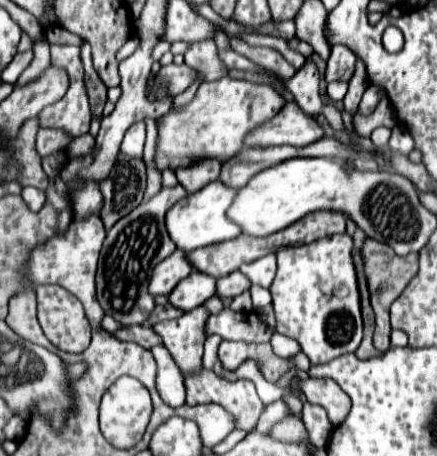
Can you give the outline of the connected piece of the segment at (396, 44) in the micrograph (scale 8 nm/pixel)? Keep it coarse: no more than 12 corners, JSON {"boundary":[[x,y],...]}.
{"boundary":[[389,26],[382,41],[387,51],[402,49],[404,37],[398,28]]}

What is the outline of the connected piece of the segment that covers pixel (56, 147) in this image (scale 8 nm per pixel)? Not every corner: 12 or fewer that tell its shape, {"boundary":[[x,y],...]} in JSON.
{"boundary":[[41,127],[37,153],[47,157],[71,143],[63,129]]}

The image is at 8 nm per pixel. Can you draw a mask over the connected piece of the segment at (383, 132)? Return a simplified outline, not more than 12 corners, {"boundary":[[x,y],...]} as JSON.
{"boundary":[[379,127],[371,133],[377,147],[385,147],[391,129]]}

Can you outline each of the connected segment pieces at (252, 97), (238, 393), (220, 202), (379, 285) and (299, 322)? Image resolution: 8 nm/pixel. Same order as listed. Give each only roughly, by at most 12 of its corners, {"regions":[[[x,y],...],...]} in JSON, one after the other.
{"regions":[[[229,77],[163,115],[157,167],[225,161],[285,99]],[[201,305],[153,329],[183,371],[187,405],[219,403],[251,431],[261,399],[247,379],[225,381],[201,363]],[[221,181],[179,199],[167,213],[181,251],[241,235],[225,211],[237,189]],[[367,237],[361,247],[375,343],[387,351],[389,307],[413,279],[417,253],[399,257]],[[351,237],[277,251],[277,333],[313,365],[361,343]]]}

